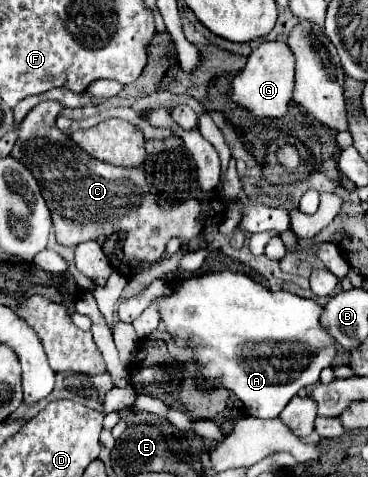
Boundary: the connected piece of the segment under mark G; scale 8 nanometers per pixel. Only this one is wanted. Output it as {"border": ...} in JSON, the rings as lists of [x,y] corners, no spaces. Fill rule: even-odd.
{"border":[[[264,41],[250,53],[246,67],[234,77],[230,97],[258,117],[284,117],[288,103],[292,101],[292,83],[294,55],[290,47],[282,41]]]}

